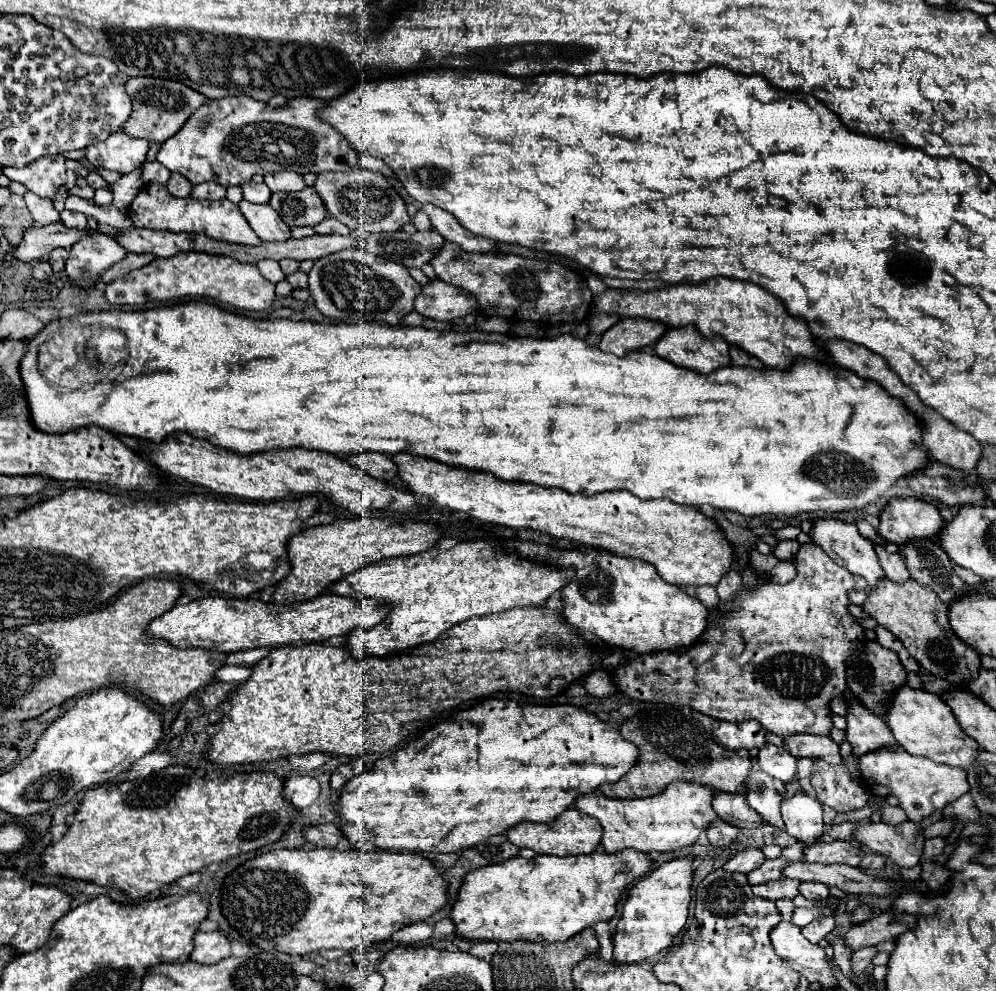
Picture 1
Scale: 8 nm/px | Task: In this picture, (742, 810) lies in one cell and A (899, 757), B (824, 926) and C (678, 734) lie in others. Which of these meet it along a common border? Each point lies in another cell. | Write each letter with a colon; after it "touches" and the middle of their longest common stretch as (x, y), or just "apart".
A: apart
B: apart
C: touches (730, 792)

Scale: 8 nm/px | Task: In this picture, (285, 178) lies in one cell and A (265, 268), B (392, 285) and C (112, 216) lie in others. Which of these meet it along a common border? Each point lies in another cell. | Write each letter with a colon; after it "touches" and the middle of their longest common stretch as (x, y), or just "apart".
A: apart
B: apart
C: apart

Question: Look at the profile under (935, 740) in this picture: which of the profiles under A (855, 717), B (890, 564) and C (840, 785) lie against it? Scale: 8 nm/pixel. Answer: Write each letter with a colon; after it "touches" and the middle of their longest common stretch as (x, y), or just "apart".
A: touches (892, 734)
B: apart
C: apart

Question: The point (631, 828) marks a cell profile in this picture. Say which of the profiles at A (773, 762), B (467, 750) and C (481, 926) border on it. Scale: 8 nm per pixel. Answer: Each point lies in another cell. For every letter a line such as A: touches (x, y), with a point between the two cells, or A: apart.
A: apart
B: touches (583, 794)
C: touches (623, 849)

